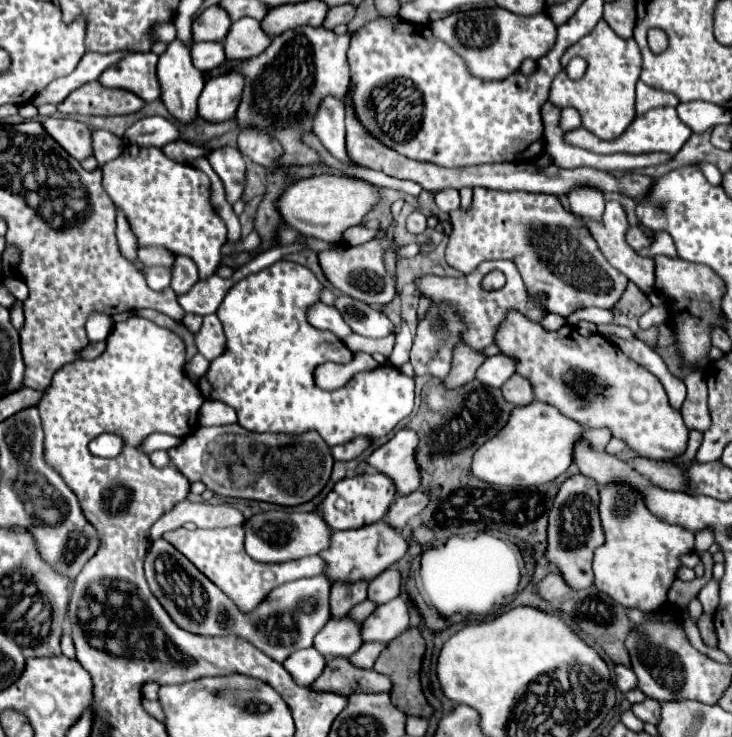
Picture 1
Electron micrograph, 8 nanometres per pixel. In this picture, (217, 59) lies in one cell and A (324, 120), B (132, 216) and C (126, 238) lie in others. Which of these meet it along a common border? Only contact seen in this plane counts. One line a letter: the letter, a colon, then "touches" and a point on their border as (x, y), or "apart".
A: apart
B: apart
C: apart

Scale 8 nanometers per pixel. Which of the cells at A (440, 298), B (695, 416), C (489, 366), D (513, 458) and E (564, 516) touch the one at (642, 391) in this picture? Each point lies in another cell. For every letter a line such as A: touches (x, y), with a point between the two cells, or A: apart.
A: touches (520, 313)
B: touches (683, 420)
C: touches (510, 358)
D: touches (561, 412)
E: apart

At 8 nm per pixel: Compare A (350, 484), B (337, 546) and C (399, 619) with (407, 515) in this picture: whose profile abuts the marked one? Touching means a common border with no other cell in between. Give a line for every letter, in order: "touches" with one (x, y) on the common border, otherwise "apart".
A: touches (389, 507)
B: touches (391, 526)
C: apart

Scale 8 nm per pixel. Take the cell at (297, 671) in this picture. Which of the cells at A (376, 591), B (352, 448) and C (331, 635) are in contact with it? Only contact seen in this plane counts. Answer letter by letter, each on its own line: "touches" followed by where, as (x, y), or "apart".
A: apart
B: apart
C: touches (319, 652)

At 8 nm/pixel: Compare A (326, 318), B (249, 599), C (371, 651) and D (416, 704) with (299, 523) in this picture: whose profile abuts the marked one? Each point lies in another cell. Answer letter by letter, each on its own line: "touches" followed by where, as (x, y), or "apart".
A: apart
B: touches (268, 562)
C: apart
D: apart

